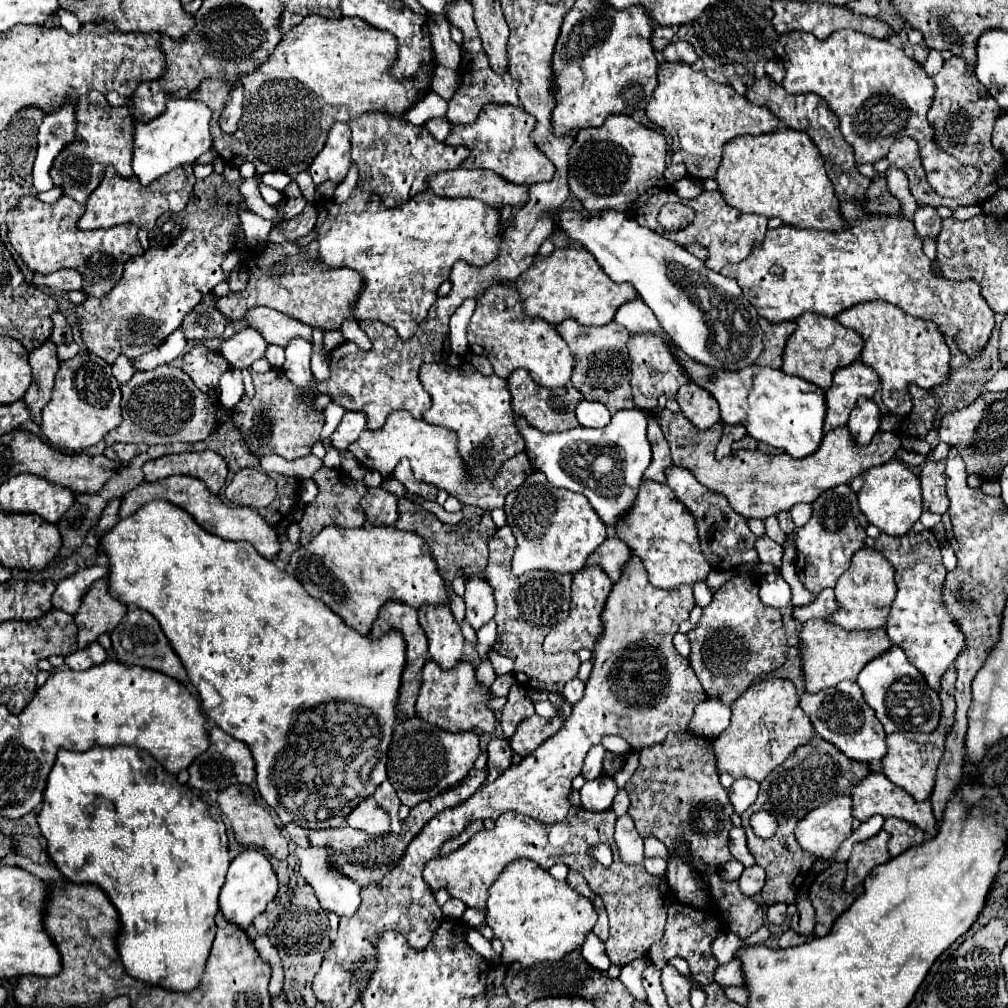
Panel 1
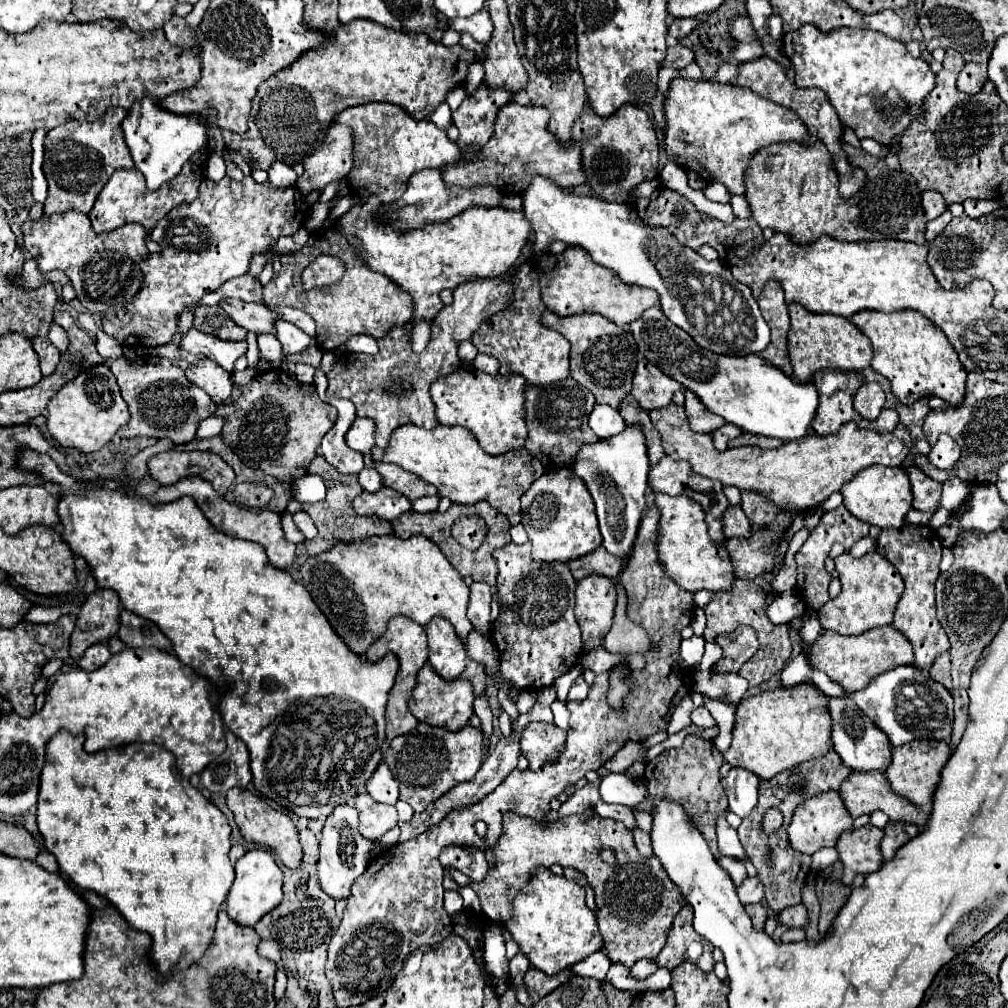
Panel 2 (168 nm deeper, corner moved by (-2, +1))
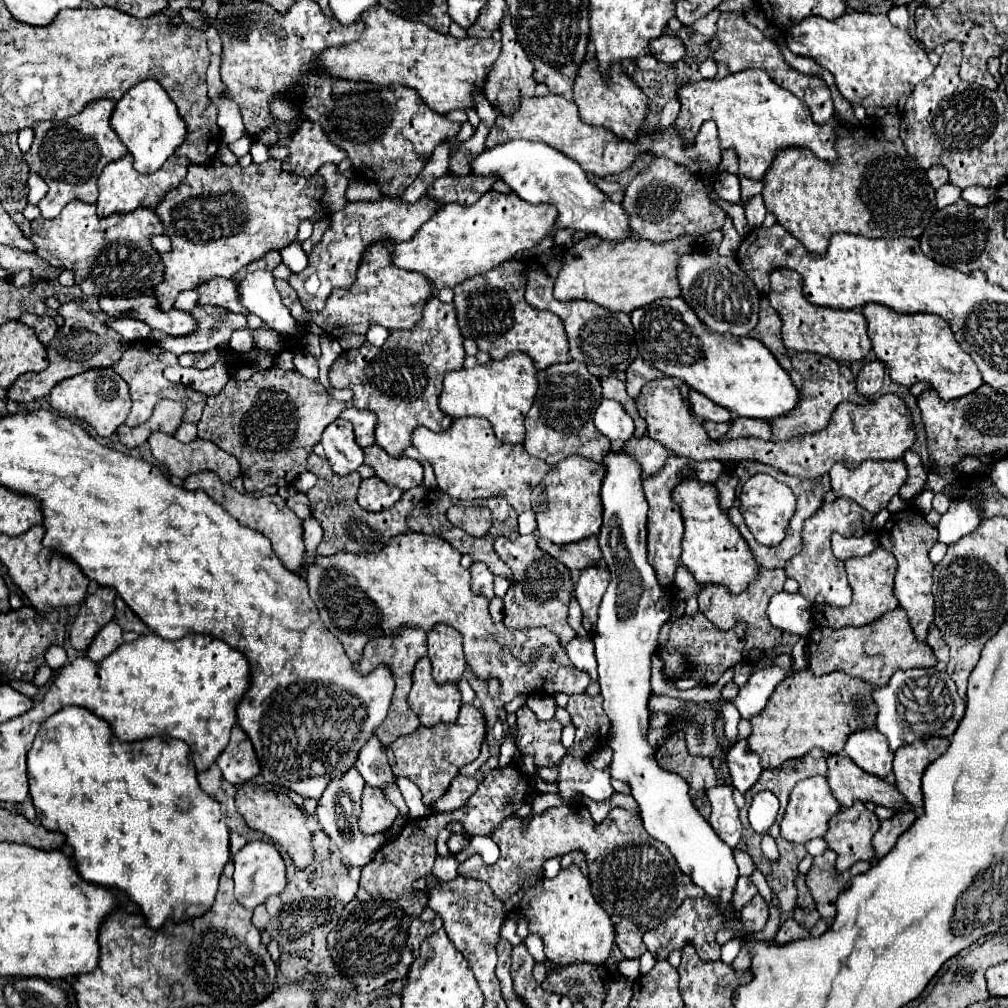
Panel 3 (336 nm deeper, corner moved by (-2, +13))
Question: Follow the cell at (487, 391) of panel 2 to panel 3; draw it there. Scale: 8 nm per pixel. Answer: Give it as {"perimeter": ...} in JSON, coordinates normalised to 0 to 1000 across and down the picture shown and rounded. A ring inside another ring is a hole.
{"perimeter":[[[508,350],[500,358],[486,358],[468,366],[454,366],[440,372],[437,406],[446,414],[472,412],[486,418],[492,434],[502,439],[520,438],[520,410],[528,404],[534,386],[532,366],[524,352]]]}

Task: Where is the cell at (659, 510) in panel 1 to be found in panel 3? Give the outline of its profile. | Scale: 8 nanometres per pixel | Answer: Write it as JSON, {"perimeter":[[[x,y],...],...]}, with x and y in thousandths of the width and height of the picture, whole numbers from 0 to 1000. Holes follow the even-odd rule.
{"perimeter":[[[679,475],[667,487],[667,497],[677,507],[679,533],[677,533],[677,561],[688,570],[692,578],[712,578],[720,580],[726,590],[736,588],[742,578],[752,570],[752,561],[748,551],[732,525],[724,519],[722,511],[712,503],[712,487],[706,479],[696,479],[694,475]]]}

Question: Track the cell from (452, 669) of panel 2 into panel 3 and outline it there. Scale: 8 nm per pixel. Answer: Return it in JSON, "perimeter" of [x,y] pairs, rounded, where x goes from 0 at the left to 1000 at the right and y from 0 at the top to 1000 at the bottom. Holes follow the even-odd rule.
{"perimeter":[[[431,620],[425,626],[425,652],[435,678],[452,678],[462,662],[456,628],[442,620]]]}

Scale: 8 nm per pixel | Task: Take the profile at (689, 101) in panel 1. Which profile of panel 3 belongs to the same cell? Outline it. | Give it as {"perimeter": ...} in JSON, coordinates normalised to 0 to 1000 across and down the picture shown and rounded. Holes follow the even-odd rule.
{"perimeter":[[[740,68],[718,78],[694,78],[690,82],[679,82],[673,88],[677,102],[669,120],[669,128],[677,142],[687,144],[694,124],[708,118],[712,124],[714,148],[728,148],[732,154],[732,174],[756,180],[770,150],[778,146],[800,146],[810,156],[825,160],[827,150],[827,124],[810,124],[802,112],[802,106],[786,92],[770,84],[758,68]]]}

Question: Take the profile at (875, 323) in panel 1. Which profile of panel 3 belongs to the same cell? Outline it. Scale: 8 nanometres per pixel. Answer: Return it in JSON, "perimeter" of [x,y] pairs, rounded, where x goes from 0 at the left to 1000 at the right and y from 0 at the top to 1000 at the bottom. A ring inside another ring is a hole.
{"perimeter":[[[863,301],[855,305],[861,318],[861,334],[865,348],[881,364],[881,370],[891,382],[907,382],[913,378],[923,380],[935,396],[950,396],[968,388],[976,378],[964,354],[948,340],[942,322],[929,313],[917,311],[889,311],[879,303]]]}

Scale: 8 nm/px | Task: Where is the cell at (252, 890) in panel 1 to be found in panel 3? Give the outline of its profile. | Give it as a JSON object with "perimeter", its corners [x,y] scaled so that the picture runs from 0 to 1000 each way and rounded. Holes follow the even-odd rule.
{"perimeter":[[[246,834],[234,848],[232,848],[232,888],[238,898],[244,902],[252,902],[260,898],[268,888],[278,888],[280,882],[284,880],[284,862],[282,862],[282,852],[276,846],[274,838],[268,834]]]}

